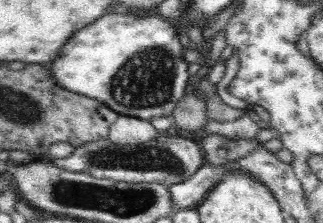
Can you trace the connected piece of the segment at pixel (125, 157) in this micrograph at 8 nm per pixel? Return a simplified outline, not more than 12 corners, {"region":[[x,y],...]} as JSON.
{"region":[[101,139],[51,164],[123,183],[189,179],[204,163],[193,140]]}

